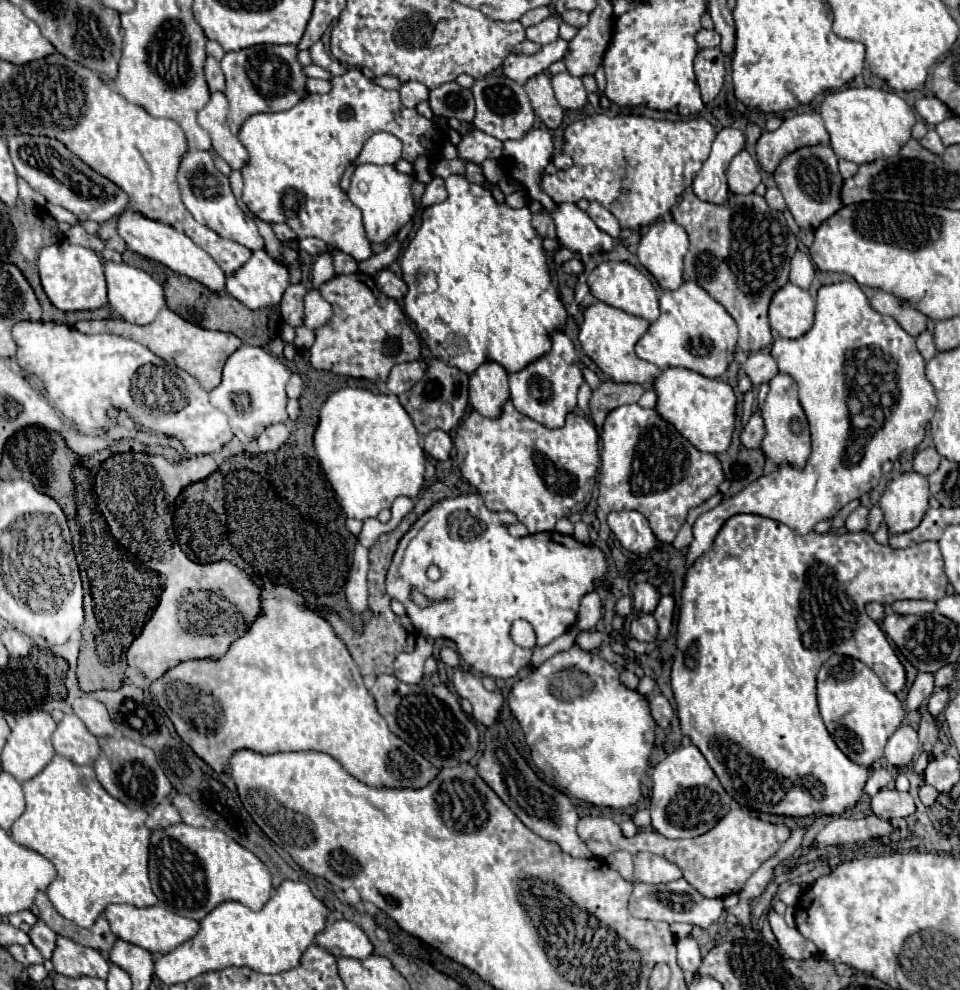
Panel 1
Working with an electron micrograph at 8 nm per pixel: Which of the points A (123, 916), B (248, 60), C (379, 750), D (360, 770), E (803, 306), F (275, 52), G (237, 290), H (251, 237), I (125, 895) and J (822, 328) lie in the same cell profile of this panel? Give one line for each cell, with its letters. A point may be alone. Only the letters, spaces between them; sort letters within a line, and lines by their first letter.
A
B F
C D
E
G
H
I
J

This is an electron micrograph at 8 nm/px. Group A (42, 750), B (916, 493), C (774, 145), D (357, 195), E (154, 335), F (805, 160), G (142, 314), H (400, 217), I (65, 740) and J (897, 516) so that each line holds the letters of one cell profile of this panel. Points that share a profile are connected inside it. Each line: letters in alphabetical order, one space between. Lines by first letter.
A
B J
C
D H
E
F
G
I

